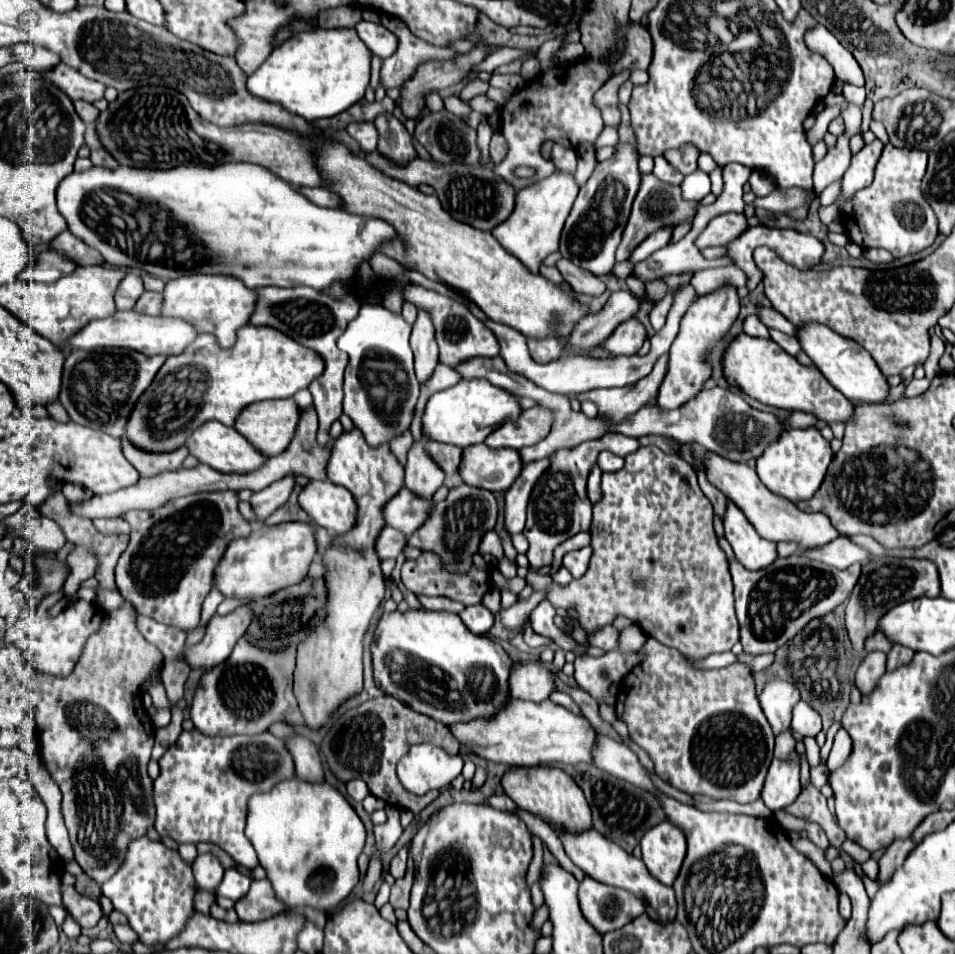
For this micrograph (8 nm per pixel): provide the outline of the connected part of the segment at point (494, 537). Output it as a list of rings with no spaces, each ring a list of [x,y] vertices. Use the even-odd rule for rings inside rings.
[[[491,530],[491,532],[487,532],[487,534],[483,535],[483,538],[481,539],[481,544],[479,545],[479,553],[491,554],[499,560],[503,558],[503,547],[501,544],[501,540],[495,530]]]

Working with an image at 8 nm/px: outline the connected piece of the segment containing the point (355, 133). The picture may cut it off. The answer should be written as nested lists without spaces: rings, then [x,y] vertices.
[[[353,122],[347,126],[347,132],[359,142],[359,146],[367,152],[375,150],[377,148],[377,128],[373,122]]]

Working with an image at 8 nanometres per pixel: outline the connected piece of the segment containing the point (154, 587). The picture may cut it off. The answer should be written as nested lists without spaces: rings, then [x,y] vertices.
[[[233,490],[199,492],[175,498],[159,510],[129,510],[121,518],[131,526],[131,540],[115,566],[115,584],[139,614],[193,630],[199,624],[201,604],[211,590],[213,570],[229,540],[251,534],[251,522],[239,512],[239,496]]]

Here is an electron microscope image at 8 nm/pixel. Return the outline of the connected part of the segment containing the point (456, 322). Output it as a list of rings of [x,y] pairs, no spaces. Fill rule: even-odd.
[[[409,284],[405,288],[403,294],[405,300],[413,302],[417,308],[425,308],[435,324],[435,338],[439,344],[439,362],[445,366],[459,366],[459,362],[465,362],[467,358],[475,358],[475,356],[497,356],[499,354],[499,342],[495,340],[495,334],[491,334],[491,330],[479,322],[465,306],[461,306],[461,302],[453,302],[453,298],[441,296],[433,290],[425,290],[417,284]]]

